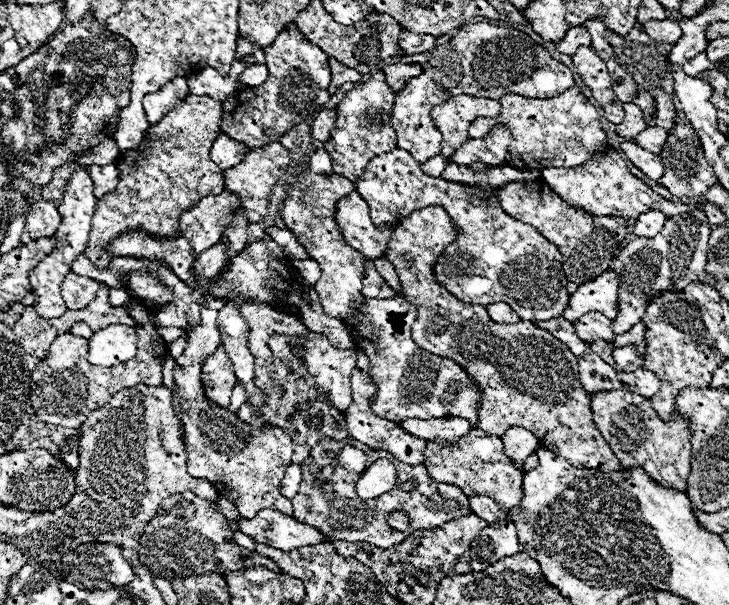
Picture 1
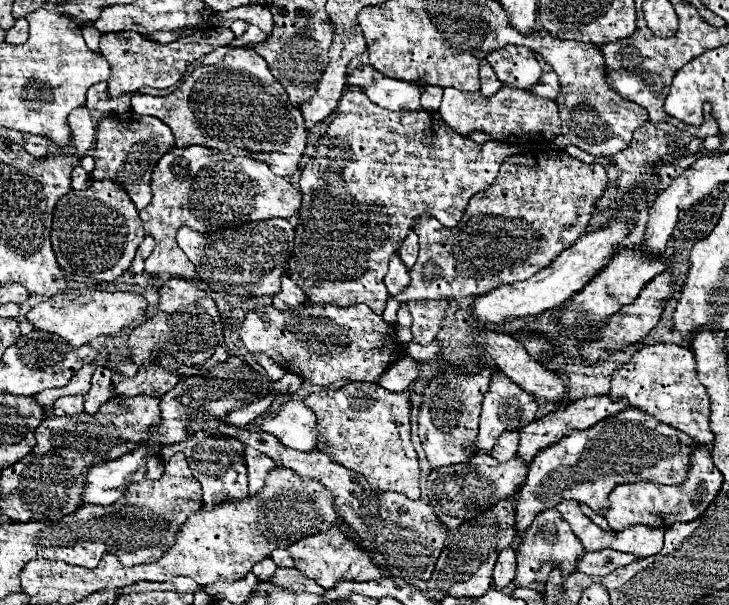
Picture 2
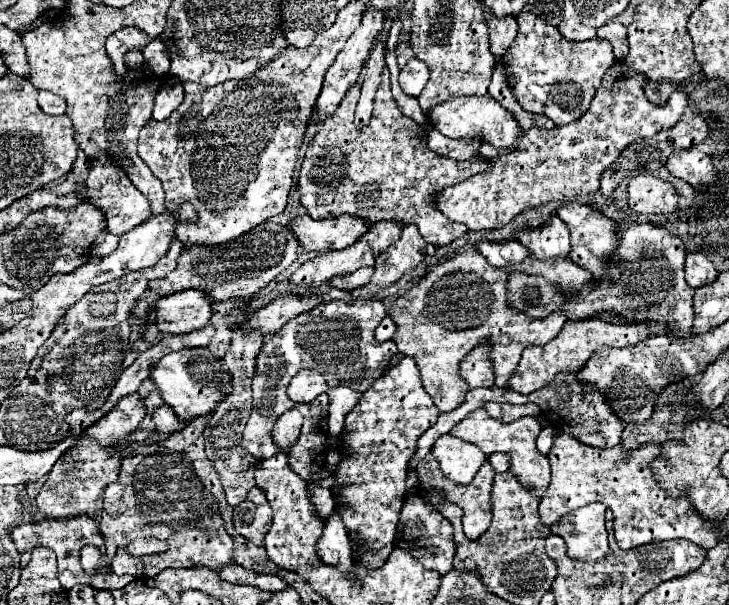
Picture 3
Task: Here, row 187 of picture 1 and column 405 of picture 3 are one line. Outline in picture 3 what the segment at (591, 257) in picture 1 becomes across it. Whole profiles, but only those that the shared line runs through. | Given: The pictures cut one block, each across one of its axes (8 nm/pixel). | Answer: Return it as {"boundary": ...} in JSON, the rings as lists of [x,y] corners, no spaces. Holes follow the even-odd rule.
{"boundary":[[[412,494],[404,502],[394,542],[396,542],[394,546],[408,550],[414,558],[422,560],[422,566],[428,570],[436,570],[440,574],[446,574],[448,570],[452,570],[452,558],[456,548],[452,540],[452,524],[440,512],[434,512],[428,504],[424,504],[418,494]]]}

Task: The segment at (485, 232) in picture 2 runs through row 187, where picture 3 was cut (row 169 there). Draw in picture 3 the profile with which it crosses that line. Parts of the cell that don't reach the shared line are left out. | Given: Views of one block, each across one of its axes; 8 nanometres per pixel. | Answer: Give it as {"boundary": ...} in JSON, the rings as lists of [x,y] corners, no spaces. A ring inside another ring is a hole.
{"boundary":[[[618,60],[602,78],[600,88],[588,112],[578,122],[556,126],[552,130],[528,130],[520,146],[512,152],[490,160],[490,170],[476,174],[456,186],[442,190],[436,196],[436,206],[454,222],[466,224],[470,230],[496,230],[512,222],[528,208],[548,202],[570,202],[578,196],[590,196],[600,190],[600,176],[616,162],[616,156],[636,140],[652,138],[662,130],[670,130],[690,98],[674,90],[664,104],[654,104],[646,98],[644,86],[648,78],[626,62]]]}

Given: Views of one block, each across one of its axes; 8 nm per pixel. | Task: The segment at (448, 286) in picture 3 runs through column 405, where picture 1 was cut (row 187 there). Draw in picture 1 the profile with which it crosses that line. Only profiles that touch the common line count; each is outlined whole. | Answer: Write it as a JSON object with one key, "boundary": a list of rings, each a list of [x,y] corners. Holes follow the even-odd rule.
{"boundary":[[[306,170],[302,176],[296,178],[296,182],[292,184],[282,204],[282,220],[286,228],[308,248],[310,258],[316,260],[322,268],[322,278],[314,284],[314,290],[320,296],[322,308],[326,310],[328,316],[334,316],[340,320],[354,314],[354,304],[362,300],[360,276],[366,264],[366,256],[362,256],[344,240],[334,218],[338,200],[348,196],[352,190],[354,190],[354,184],[338,174],[318,176]]]}

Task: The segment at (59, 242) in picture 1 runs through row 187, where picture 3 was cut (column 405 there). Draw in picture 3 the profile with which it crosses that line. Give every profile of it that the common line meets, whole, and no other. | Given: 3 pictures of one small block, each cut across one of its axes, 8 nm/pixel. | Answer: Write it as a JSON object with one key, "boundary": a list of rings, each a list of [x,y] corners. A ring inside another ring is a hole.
{"boundary":[[[412,58],[402,70],[400,70],[400,86],[406,94],[418,96],[428,82],[428,68],[422,60]]]}

